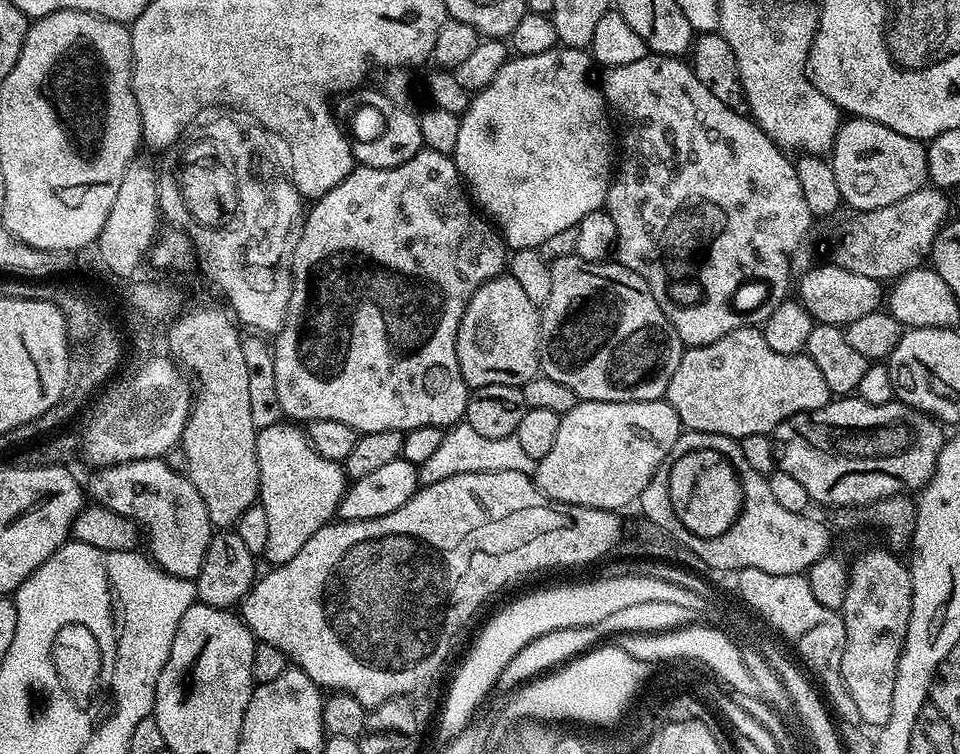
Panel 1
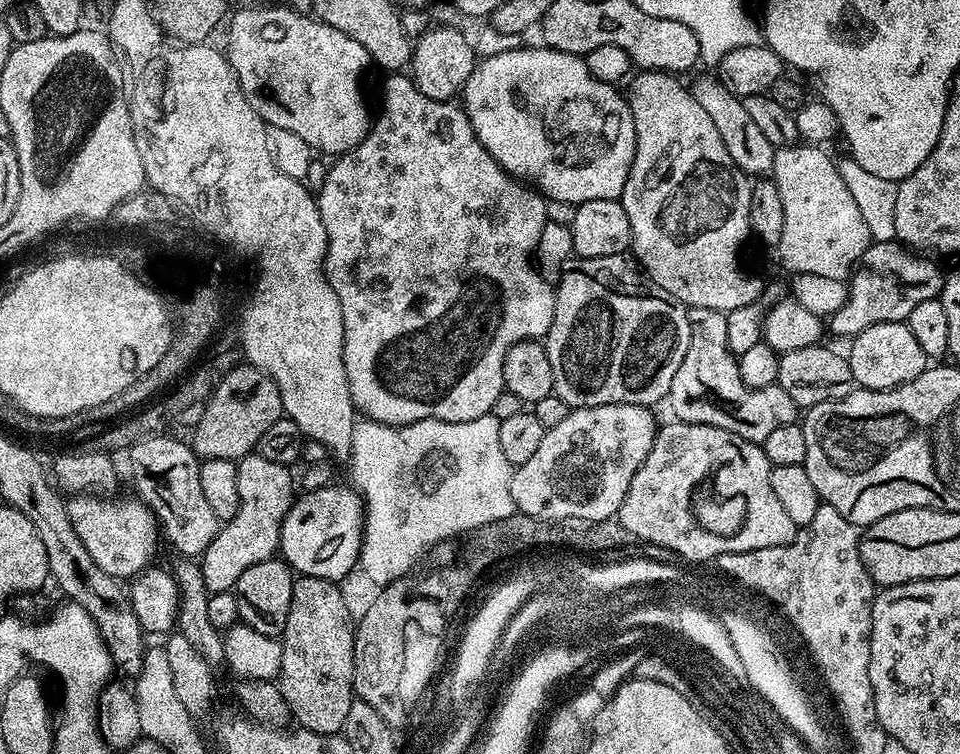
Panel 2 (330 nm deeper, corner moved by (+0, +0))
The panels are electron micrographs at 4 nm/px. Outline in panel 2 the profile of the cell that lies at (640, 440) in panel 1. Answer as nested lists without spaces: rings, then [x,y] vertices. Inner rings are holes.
[[[603,404],[602,406],[594,406],[593,408],[574,408],[569,410],[566,418],[562,418],[562,422],[558,422],[558,426],[547,429],[538,451],[529,458],[525,464],[519,465],[513,471],[512,481],[510,482],[510,494],[516,503],[517,512],[525,512],[528,516],[534,518],[542,518],[543,520],[557,520],[558,518],[586,518],[589,522],[594,520],[611,520],[619,513],[622,502],[626,498],[626,490],[630,486],[630,482],[634,478],[634,474],[638,470],[638,466],[642,466],[642,462],[646,458],[646,454],[650,454],[650,446],[654,446],[654,438],[658,431],[658,423],[652,417],[653,409],[642,404]]]

